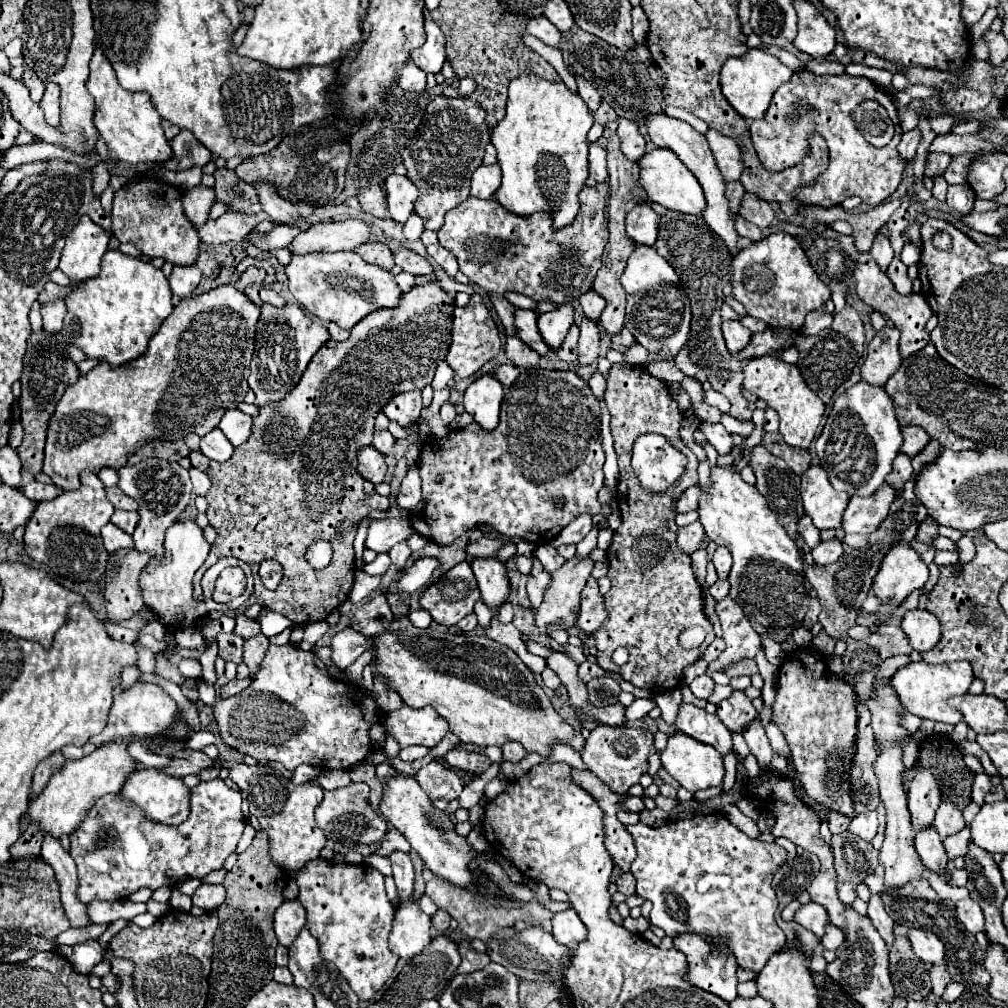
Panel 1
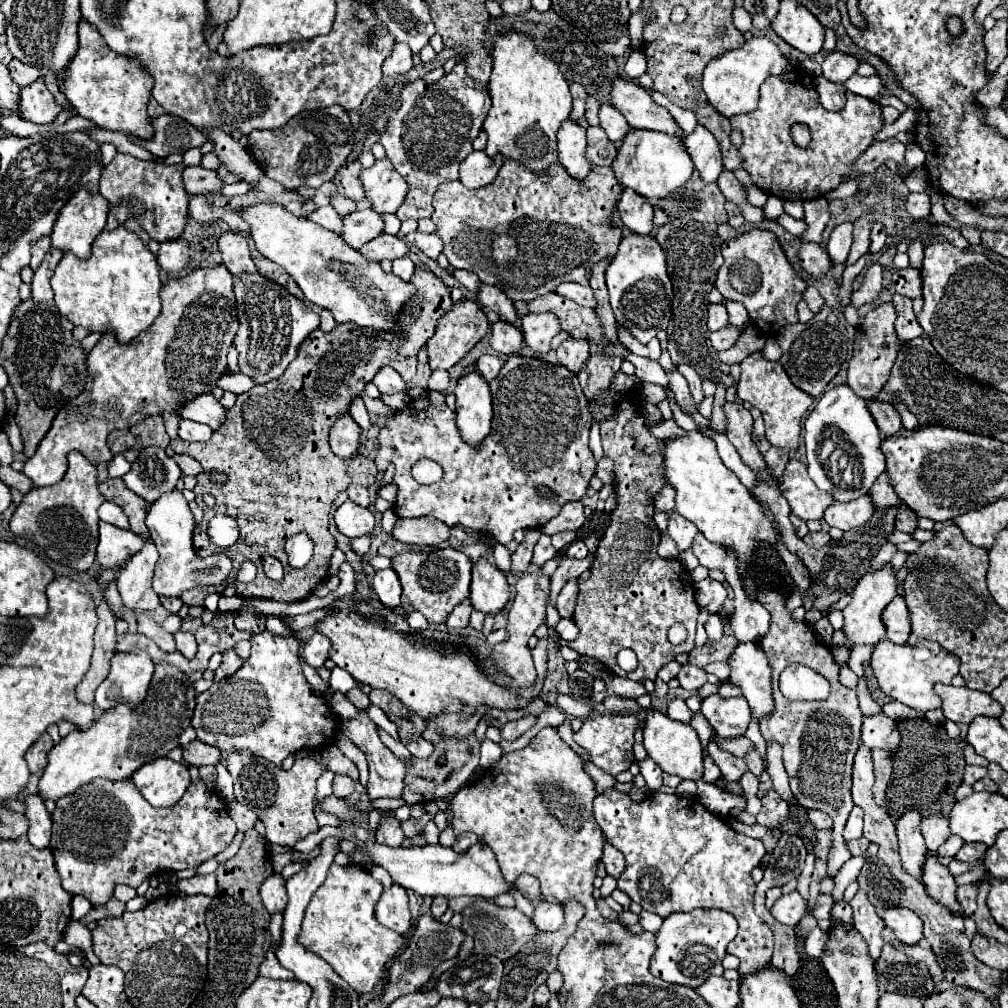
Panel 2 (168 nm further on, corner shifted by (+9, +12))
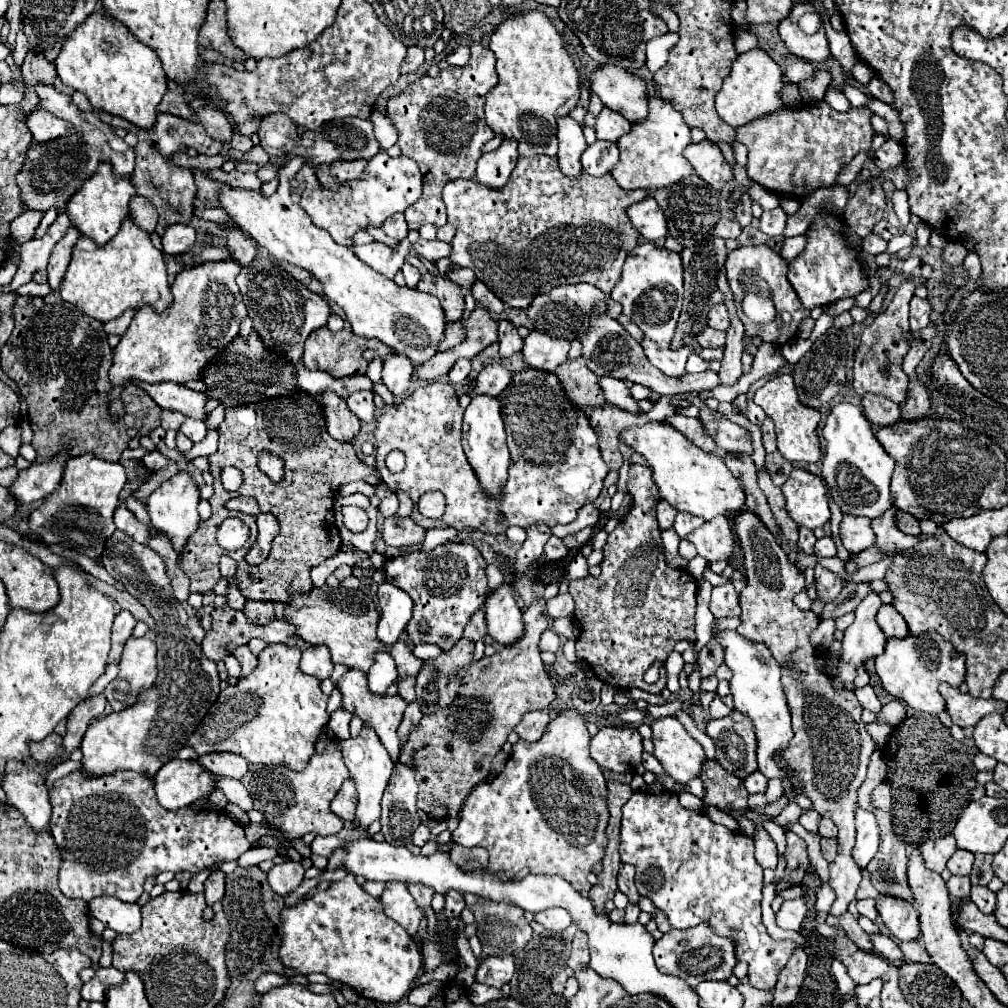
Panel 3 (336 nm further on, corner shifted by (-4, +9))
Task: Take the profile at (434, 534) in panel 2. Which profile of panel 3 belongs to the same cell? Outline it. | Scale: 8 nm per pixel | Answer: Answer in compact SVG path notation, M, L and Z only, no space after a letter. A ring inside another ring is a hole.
M390 516L384 518L382 524L382 540L386 542L386 546L394 546L394 548L412 548L418 546L424 538L426 530L420 528L412 518L402 518L402 516Z

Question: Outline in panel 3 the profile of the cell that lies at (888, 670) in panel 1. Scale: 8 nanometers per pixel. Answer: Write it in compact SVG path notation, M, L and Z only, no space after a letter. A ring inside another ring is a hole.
M882 782L874 792L872 792L872 802L874 808L878 810L890 810L892 808L892 796L890 796L890 786L886 782Z

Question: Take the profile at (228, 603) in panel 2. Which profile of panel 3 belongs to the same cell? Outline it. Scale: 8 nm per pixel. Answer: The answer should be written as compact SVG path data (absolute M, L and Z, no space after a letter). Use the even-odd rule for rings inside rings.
M232 578L230 582L228 582L228 588L226 588L226 602L228 602L228 606L230 608L236 608L236 610L242 610L242 606L244 606L244 596L240 594L240 590L238 590L238 580L236 578Z

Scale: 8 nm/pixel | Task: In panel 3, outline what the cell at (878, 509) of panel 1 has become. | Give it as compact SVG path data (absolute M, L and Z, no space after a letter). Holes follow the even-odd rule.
M844 516L840 522L840 540L850 554L858 554L874 544L874 532L870 528L870 518Z

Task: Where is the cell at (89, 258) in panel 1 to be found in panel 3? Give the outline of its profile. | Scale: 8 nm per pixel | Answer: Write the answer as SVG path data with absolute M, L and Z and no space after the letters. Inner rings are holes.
M102 162L100 168L82 184L82 190L70 198L70 220L84 236L92 238L96 244L106 244L120 230L122 220L128 216L128 204L136 194L138 192L128 178L116 176L110 162Z

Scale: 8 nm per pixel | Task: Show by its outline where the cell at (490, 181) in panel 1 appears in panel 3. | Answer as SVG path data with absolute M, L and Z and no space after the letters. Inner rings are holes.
M502 140L502 144L496 150L482 154L476 168L476 182L482 182L490 188L504 186L518 160L516 148L518 148L518 142Z

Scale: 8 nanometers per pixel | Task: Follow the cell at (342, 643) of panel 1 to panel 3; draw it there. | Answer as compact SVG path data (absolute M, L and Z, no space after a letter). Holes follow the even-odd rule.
M310 646L302 652L300 670L318 680L326 680L332 674L332 660L326 646Z

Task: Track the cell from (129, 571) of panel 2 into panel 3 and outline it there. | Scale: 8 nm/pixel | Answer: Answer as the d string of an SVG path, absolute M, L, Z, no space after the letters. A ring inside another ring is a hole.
M122 610L120 614L116 614L114 626L112 626L112 650L108 654L108 664L116 662L120 658L122 646L132 636L134 624L136 624L136 618L128 610Z

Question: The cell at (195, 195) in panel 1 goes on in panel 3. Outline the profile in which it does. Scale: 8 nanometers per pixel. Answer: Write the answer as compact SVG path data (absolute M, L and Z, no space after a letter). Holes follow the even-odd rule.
M220 168L210 170L210 176L226 186L232 188L246 188L246 190L260 190L262 182L258 178L258 174L254 172L240 172L240 170L232 170L232 172L222 172Z

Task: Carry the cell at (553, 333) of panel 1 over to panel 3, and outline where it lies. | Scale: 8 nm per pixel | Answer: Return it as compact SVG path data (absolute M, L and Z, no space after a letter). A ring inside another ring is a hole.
M530 332L530 336L524 340L522 348L522 358L528 368L534 370L544 370L544 372L554 372L562 362L566 362L570 350L570 342L550 338L548 334L540 332Z

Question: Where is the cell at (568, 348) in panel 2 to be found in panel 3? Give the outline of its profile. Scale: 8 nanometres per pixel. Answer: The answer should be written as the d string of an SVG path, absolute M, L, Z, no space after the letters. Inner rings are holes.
M584 358L566 360L554 374L560 378L566 390L566 398L576 410L586 412L590 408L602 408L606 404L598 386L598 376L586 368Z

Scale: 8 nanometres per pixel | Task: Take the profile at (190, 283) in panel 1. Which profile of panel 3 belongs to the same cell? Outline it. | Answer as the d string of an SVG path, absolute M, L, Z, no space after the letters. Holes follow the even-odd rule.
M172 224L162 234L164 254L176 256L176 254L188 252L188 250L192 250L194 240L196 240L196 232L190 224Z

